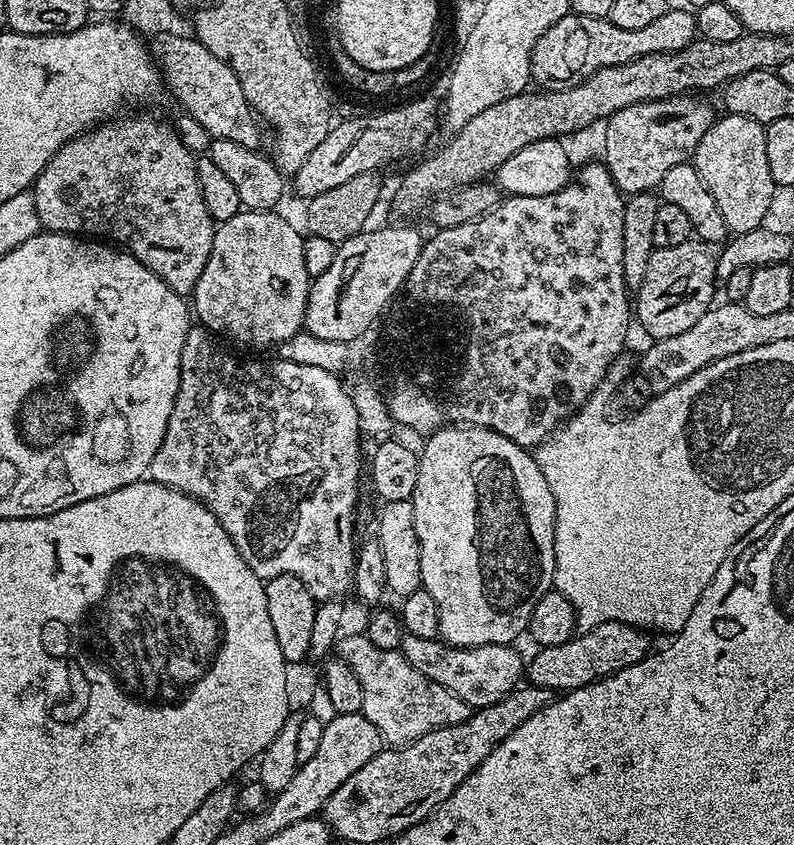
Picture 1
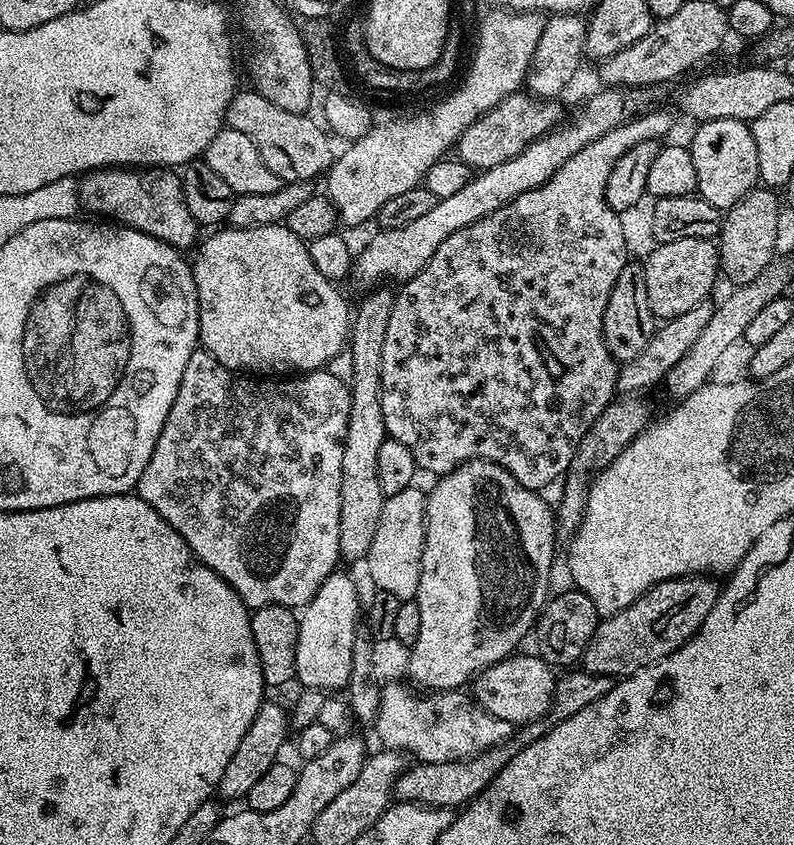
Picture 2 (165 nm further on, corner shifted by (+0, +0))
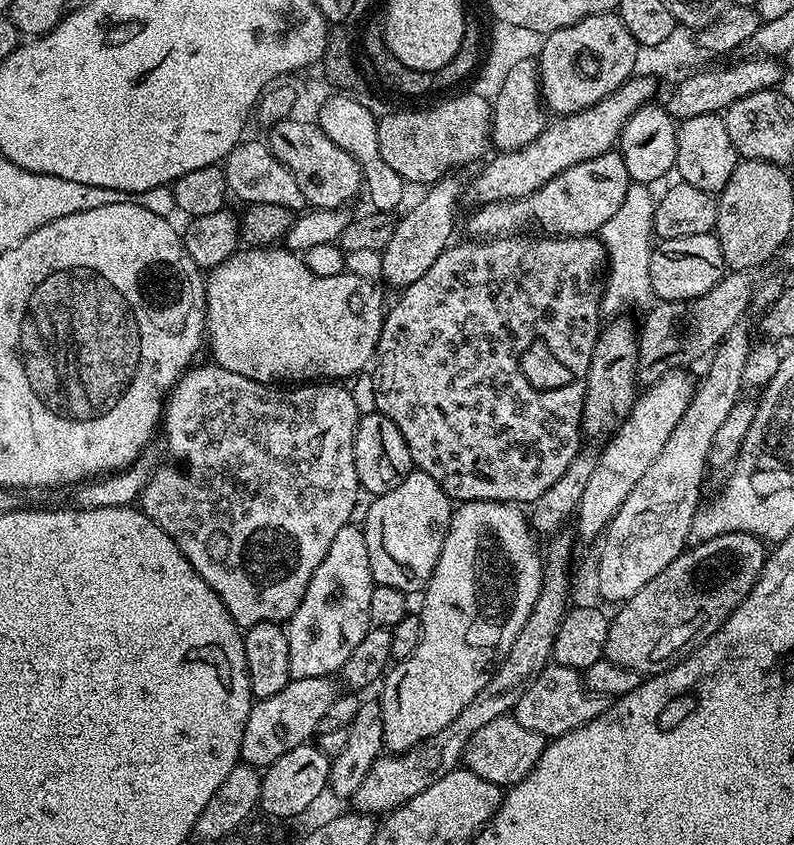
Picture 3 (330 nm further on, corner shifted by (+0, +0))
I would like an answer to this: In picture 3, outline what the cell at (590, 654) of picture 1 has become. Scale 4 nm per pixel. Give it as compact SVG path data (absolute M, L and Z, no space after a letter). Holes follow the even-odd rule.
M727 532L693 543L658 578L650 578L634 598L617 607L620 609L608 625L605 657L642 674L665 672L682 663L724 625L746 594L754 590L765 559L765 541L748 532Z

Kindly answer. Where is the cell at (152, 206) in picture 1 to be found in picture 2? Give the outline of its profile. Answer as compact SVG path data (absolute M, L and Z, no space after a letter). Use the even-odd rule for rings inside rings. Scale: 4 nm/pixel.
M98 168L94 172L83 173L78 183L80 207L85 213L93 212L88 214L145 232L181 250L188 250L192 243L197 243L198 225L190 210L186 210L180 178L173 169Z

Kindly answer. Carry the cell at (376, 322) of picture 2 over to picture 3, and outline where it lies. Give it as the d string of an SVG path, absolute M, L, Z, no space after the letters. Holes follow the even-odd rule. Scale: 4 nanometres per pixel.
M447 176L429 187L426 198L407 209L397 219L394 233L381 252L381 277L392 286L405 288L422 278L434 264L434 259L445 251L454 230L458 200L462 186L455 176Z

